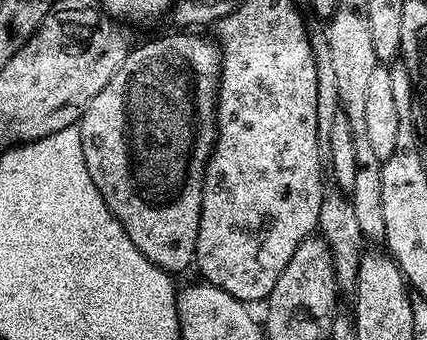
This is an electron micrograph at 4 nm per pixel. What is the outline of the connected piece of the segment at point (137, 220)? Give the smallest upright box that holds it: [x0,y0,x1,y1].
[77,30,223,274]

